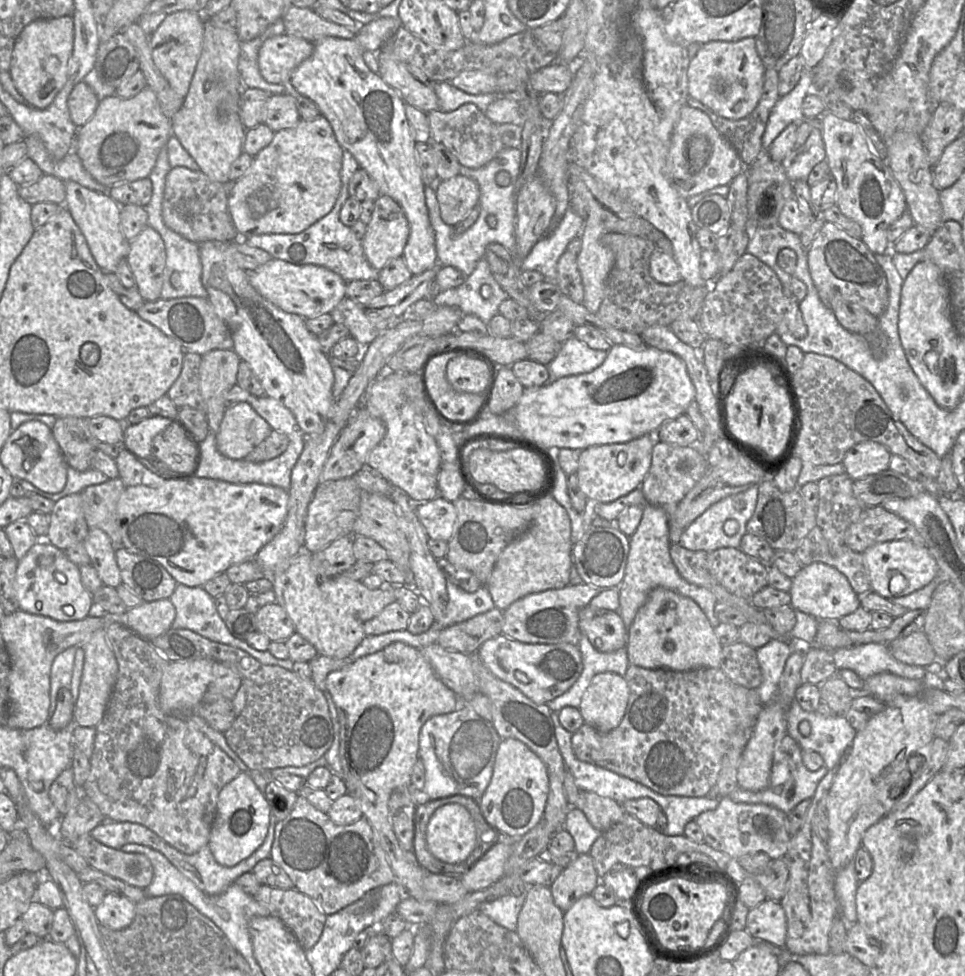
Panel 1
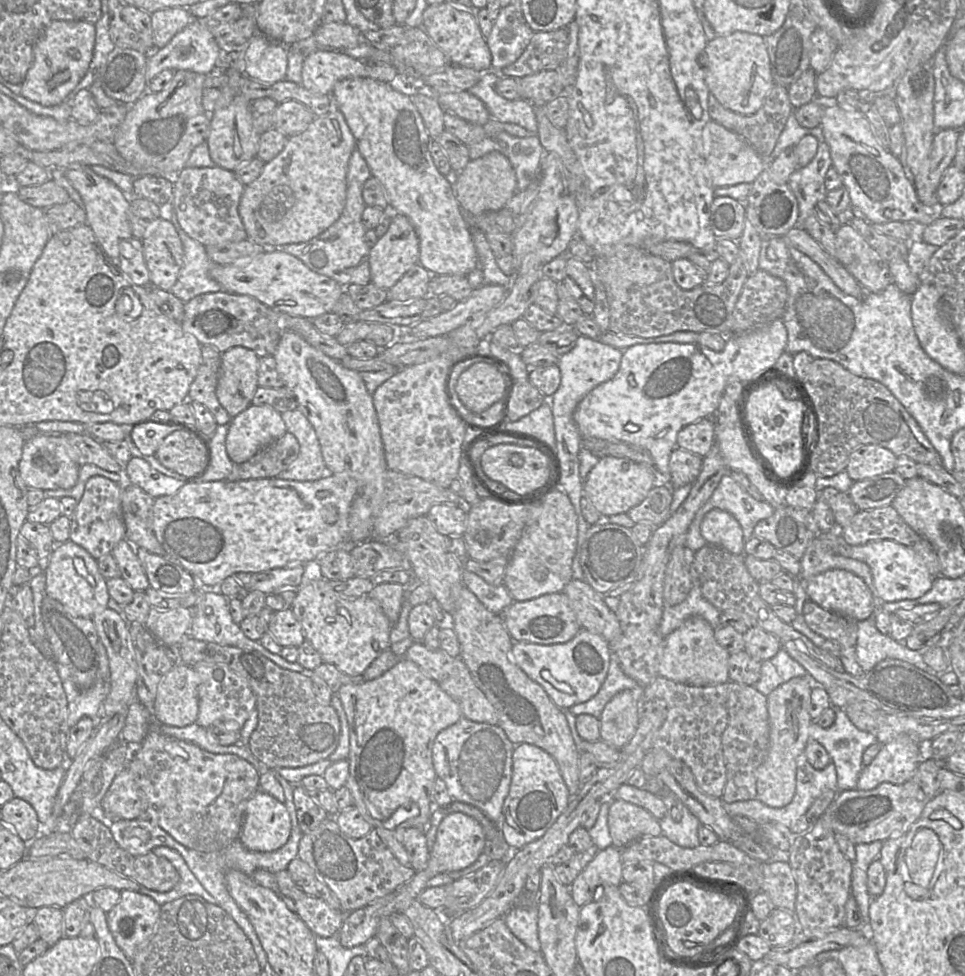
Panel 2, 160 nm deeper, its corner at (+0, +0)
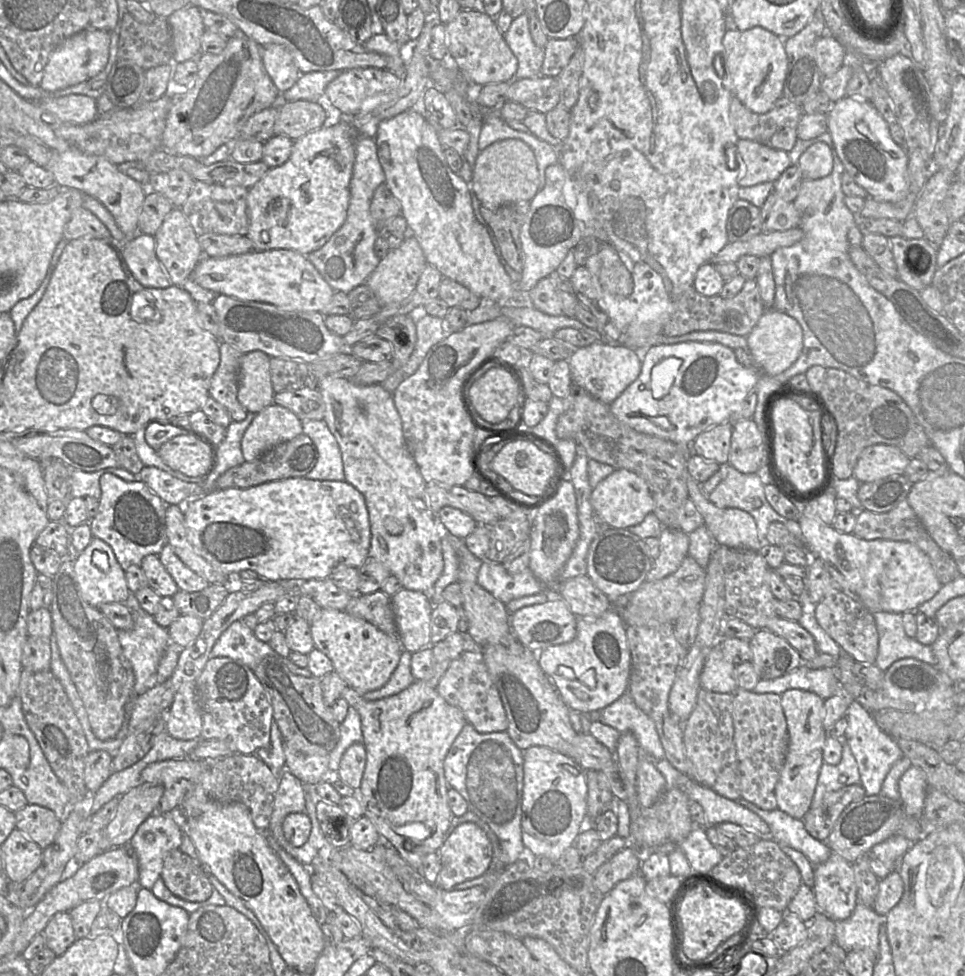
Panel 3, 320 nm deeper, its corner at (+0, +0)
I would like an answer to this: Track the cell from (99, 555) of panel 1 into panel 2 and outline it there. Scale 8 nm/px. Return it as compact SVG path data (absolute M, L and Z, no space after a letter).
M127 540L120 541L112 550L111 555L116 560L125 580L134 591L146 591L150 584L145 570L137 556L137 548Z

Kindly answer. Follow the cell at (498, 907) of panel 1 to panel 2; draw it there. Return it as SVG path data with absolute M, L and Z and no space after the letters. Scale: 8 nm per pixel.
M512 907L503 917L509 930L524 945L535 952L540 952L538 937L538 908Z

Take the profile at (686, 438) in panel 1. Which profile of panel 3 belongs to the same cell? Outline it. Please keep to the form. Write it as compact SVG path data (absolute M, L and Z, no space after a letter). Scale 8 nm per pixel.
M724 422L700 433L691 443L693 454L718 464L728 463L733 422Z

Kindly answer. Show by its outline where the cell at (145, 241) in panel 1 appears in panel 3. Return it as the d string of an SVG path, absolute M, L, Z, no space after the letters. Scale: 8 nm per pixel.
M175 207L154 235L155 251L172 285L182 286L203 257L199 237L180 207Z

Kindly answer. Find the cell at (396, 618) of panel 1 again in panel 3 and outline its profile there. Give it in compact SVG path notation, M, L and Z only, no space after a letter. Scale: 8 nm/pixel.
M439 601L433 606L430 622L432 645L443 641L454 632L466 633L467 628L468 620L462 608L456 608L447 601Z

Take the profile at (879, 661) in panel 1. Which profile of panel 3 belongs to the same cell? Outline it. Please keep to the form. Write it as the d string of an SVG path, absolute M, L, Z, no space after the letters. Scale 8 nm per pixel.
M877 612L873 613L879 635L878 654L875 665L885 671L894 662L914 658L936 666L936 659L931 646L909 637L903 627L903 613Z

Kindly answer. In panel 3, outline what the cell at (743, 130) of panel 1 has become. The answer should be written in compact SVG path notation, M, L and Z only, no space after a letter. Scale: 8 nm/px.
M733 96L730 102L730 120L740 139L748 139L774 149L789 152L797 141L797 126L804 113L801 106L781 96L774 107L762 114L748 109L737 97Z

